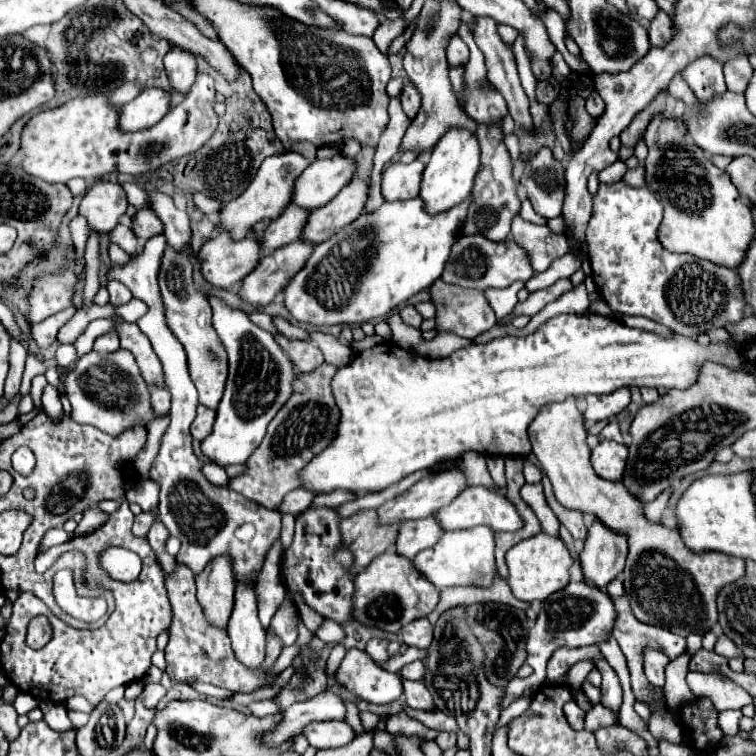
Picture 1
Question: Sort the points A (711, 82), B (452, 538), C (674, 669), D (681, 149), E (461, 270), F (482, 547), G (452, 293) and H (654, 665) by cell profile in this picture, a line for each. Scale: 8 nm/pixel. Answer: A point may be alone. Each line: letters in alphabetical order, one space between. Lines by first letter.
A
B F
C
D
E
G
H

